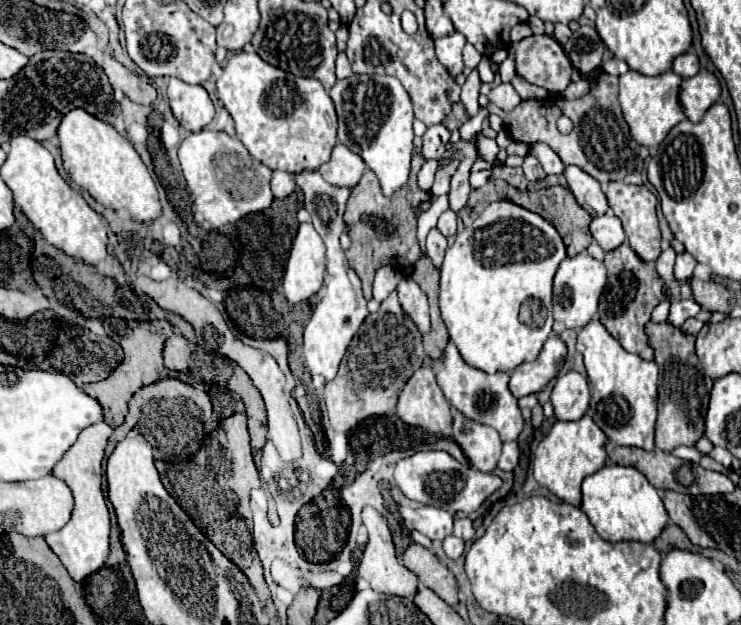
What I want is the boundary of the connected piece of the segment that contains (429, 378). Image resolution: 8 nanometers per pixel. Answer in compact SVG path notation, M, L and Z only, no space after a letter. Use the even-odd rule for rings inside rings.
M431 367L417 369L407 381L403 393L399 395L397 417L403 423L421 427L433 435L443 435L451 427L451 405L447 403L443 391L439 391Z

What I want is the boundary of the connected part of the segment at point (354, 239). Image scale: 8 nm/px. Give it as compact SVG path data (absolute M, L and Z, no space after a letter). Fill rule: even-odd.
M367 171L363 179L359 181L357 187L351 189L351 195L347 199L347 209L345 209L345 225L347 225L347 235L351 239L351 247L347 249L347 261L349 267L359 275L363 281L363 293L365 299L371 299L371 285L373 285L373 275L379 267L383 265L393 265L397 269L407 269L411 267L411 277L421 285L421 289L427 293L433 311L435 311L435 301L439 293L439 275L435 271L429 271L429 263L423 261L423 253L419 249L419 241L415 237L417 233L417 215L415 207L423 201L431 199L431 195L417 185L417 177L409 177L409 183L395 191L391 197L385 197L381 193L379 181L375 179L373 171Z

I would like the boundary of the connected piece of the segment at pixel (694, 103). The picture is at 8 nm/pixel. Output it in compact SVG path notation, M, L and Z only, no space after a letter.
M701 69L695 77L683 79L679 99L687 119L699 123L705 111L719 99L719 95L721 95L721 87L717 77L707 69Z

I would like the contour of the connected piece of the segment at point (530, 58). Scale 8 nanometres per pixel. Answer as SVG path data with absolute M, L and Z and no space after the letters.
M533 35L523 39L521 43L511 45L511 51L515 51L515 69L521 77L525 77L529 83L535 83L539 87L545 87L551 95L561 95L567 85L571 83L571 61L567 59L563 47L549 35Z

